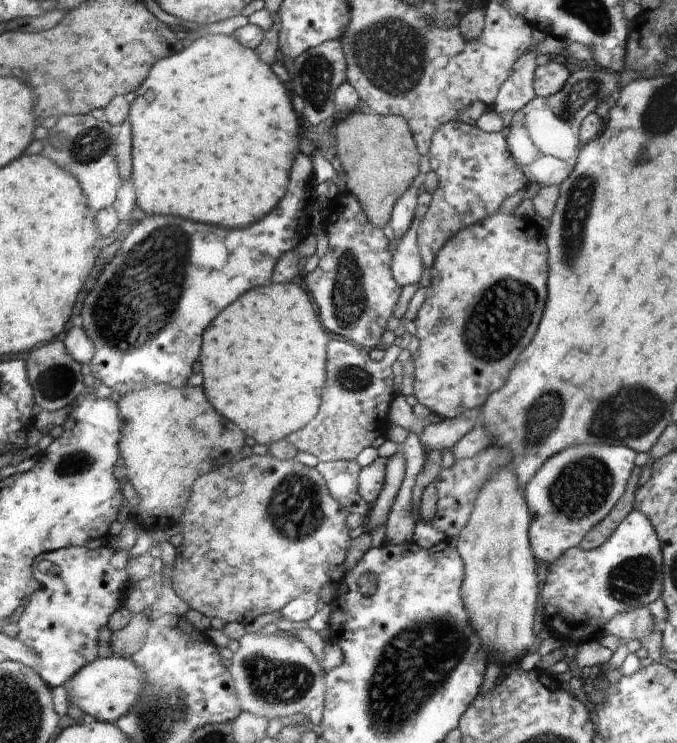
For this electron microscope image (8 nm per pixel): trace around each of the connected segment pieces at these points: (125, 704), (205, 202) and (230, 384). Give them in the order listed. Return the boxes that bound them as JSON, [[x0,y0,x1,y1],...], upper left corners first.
[[66,656,144,723],[129,34,302,228],[198,283,331,445]]

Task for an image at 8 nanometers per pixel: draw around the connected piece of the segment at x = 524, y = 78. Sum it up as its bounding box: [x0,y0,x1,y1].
[494,50,539,115]

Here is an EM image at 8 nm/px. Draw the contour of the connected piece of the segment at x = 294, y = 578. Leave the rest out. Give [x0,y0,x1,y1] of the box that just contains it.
[172,454,351,624]

